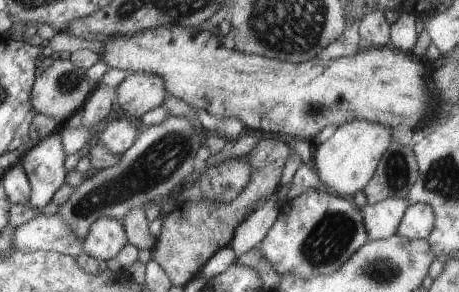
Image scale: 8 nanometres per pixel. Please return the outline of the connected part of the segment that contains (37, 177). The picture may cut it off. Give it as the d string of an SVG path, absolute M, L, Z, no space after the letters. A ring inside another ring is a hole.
M60 131L53 133L47 138L41 139L35 146L32 146L26 154L22 156L19 164L25 171L29 179L32 193L27 204L27 214L33 208L41 208L51 202L53 195L65 184L65 152L61 145Z

